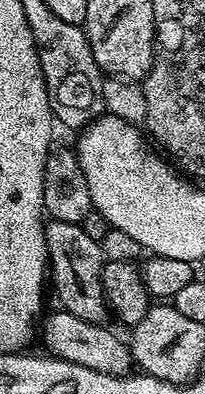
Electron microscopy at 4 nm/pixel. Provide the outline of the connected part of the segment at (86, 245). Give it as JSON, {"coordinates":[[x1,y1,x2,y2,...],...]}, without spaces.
{"coordinates":[[46,221,45,247,49,253,48,277,51,279,51,290,57,293,60,309,79,316,79,320,104,323,107,318,107,303,101,283,103,255,101,243,91,240,87,232,76,222]]}

